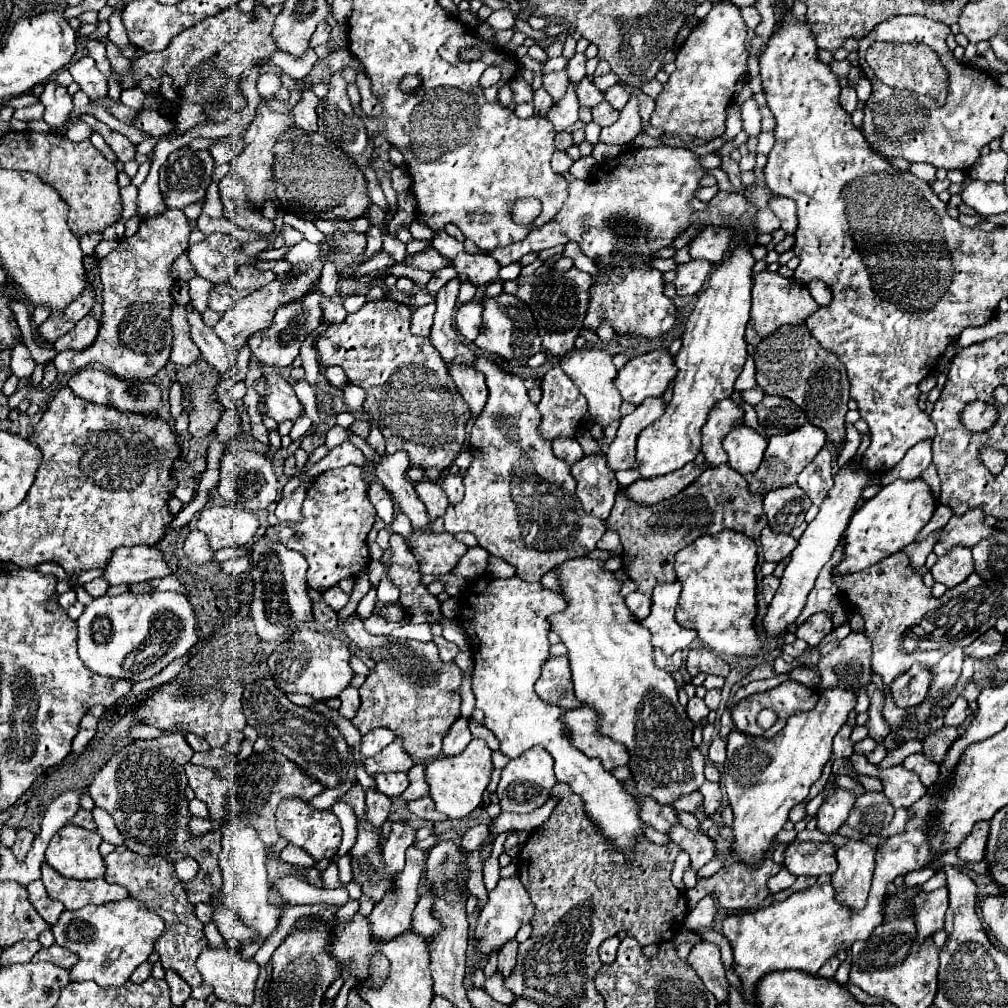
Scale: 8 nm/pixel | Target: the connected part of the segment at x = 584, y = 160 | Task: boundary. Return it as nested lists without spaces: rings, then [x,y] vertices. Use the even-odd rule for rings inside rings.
[[[593,156],[581,157],[574,161],[570,167],[569,172],[578,179],[588,179],[592,170],[596,165],[596,160]],[[590,170],[590,172],[589,172]]]

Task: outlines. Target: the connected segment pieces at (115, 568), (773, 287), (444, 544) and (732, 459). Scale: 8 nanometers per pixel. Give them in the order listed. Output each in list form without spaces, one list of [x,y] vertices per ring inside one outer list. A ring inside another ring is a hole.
[[[143,545],[117,547],[101,571],[103,579],[109,585],[129,585],[169,575],[169,567],[163,559],[163,553]]]
[[[761,271],[753,275],[753,307],[751,319],[747,323],[747,343],[757,345],[763,337],[777,331],[781,325],[799,325],[805,323],[819,309],[819,303],[811,297],[807,285],[799,283],[797,279],[785,279],[779,273]]]
[[[413,531],[409,547],[421,565],[421,573],[449,573],[467,551],[451,533],[433,531]]]
[[[739,423],[739,427],[733,427],[725,441],[723,449],[729,455],[729,465],[737,469],[739,473],[753,473],[767,449],[767,439],[759,435],[753,427],[747,427],[745,423]]]

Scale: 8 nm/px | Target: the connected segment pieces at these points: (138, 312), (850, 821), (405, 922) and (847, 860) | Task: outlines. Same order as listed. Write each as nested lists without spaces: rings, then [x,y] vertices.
[[[165,209],[163,213],[143,219],[133,237],[119,241],[117,249],[99,261],[103,281],[103,325],[91,347],[85,351],[63,351],[55,355],[59,373],[81,371],[89,361],[107,365],[115,375],[125,379],[149,379],[165,367],[171,353],[171,323],[169,313],[173,305],[169,267],[185,249],[191,235],[189,221],[179,209]]]
[[[865,791],[855,799],[855,805],[843,823],[845,827],[857,829],[863,837],[879,835],[893,819],[895,807],[881,791]]]
[[[409,847],[407,849],[407,859],[405,859],[405,869],[401,873],[395,875],[395,891],[391,895],[385,895],[381,903],[377,903],[369,915],[369,927],[373,933],[373,941],[383,945],[387,941],[391,941],[393,937],[401,935],[403,931],[411,929],[411,913],[415,909],[415,903],[419,901],[417,895],[417,883],[421,879],[421,873],[425,869],[425,851],[417,849],[417,847]]]
[[[849,841],[837,849],[837,861],[839,869],[831,875],[837,903],[863,909],[875,871],[875,849],[867,841]]]

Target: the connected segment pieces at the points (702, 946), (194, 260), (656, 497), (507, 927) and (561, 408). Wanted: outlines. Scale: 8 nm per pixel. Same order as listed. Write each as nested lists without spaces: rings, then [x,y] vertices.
[[[707,941],[695,945],[687,957],[687,963],[697,971],[705,987],[717,997],[719,1003],[727,1001],[727,979],[717,945]]]
[[[229,233],[205,235],[203,241],[187,249],[187,255],[195,273],[213,283],[225,283],[241,265],[253,263]]]
[[[689,463],[687,467],[671,473],[671,475],[661,475],[659,479],[639,479],[635,483],[631,483],[629,487],[625,487],[625,495],[627,499],[631,499],[633,503],[639,505],[655,505],[663,499],[671,499],[673,495],[677,495],[679,491],[683,491],[689,483],[693,483],[701,471],[707,469],[707,465],[703,467],[695,467],[693,463]]]
[[[515,875],[509,879],[499,879],[497,887],[489,893],[489,901],[483,907],[477,929],[475,929],[475,939],[479,941],[479,951],[489,955],[493,949],[503,947],[503,943],[507,943],[509,939],[515,939],[515,933],[521,929],[521,925],[531,923],[533,917],[535,917],[535,905],[531,903],[519,877]]]
[[[549,353],[547,359],[551,367],[541,383],[543,397],[539,401],[539,411],[543,421],[539,429],[547,439],[555,439],[559,435],[569,437],[575,435],[577,427],[581,425],[581,417],[587,413],[587,401],[563,373],[559,361]]]

